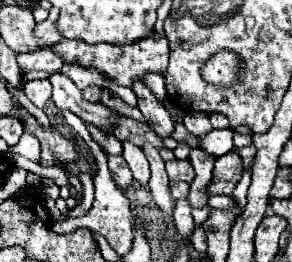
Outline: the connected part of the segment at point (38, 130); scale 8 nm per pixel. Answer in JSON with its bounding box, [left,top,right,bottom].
[16,105,78,167]

